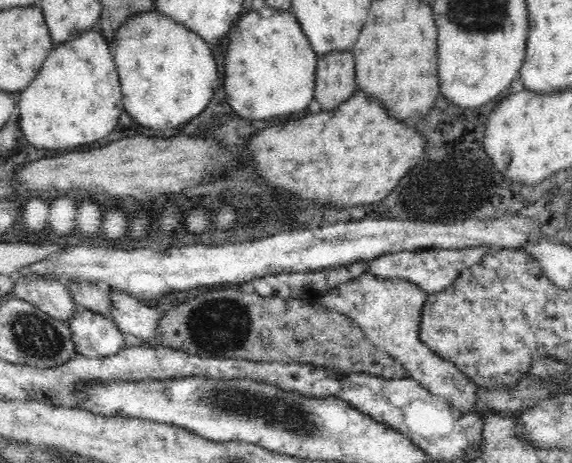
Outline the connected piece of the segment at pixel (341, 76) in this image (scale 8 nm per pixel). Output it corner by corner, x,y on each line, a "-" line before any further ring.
350,50
318,57
313,99
318,102
320,112
334,110
354,94
354,72
354,55

